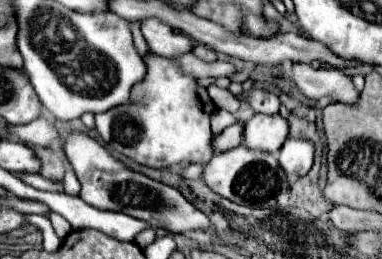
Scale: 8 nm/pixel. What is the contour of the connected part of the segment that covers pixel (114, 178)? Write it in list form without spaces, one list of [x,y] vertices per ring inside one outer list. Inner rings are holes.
[[[78,130],[70,132],[64,138],[64,152],[82,184],[80,198],[86,204],[100,210],[124,212],[128,216],[146,220],[156,228],[166,228],[172,234],[184,234],[188,230],[206,230],[212,226],[206,214],[194,208],[194,204],[190,204],[178,190],[162,182],[156,182],[144,176],[142,172],[126,168],[98,140],[90,138],[86,132],[78,132]]]

